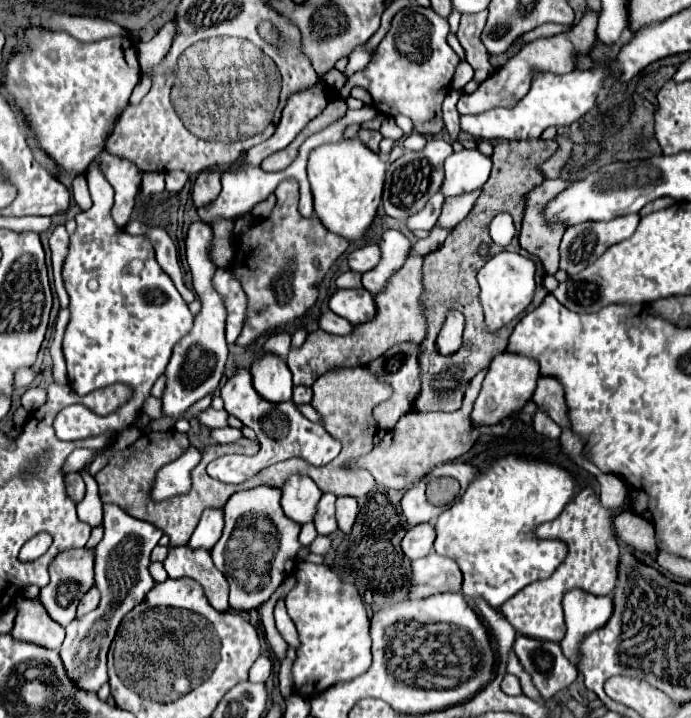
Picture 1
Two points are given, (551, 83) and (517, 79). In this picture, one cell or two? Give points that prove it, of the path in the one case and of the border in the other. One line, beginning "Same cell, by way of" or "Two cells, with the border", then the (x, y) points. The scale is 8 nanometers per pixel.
Two cells, with the border (492, 110), (498, 107), (511, 109), (515, 106), (521, 98), (527, 95), (532, 81), (537, 74), (551, 73), (563, 75), (572, 72), (574, 69)

